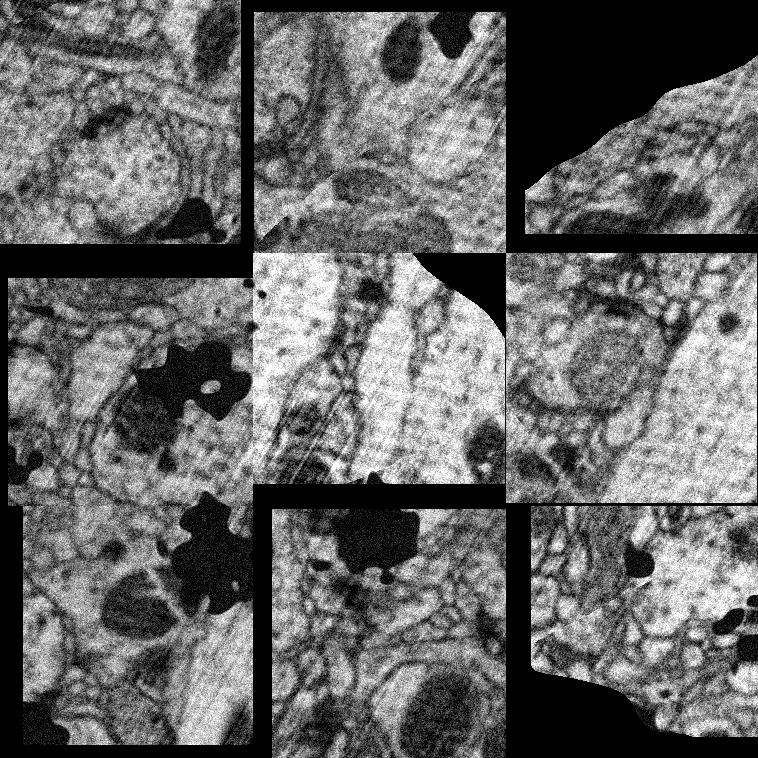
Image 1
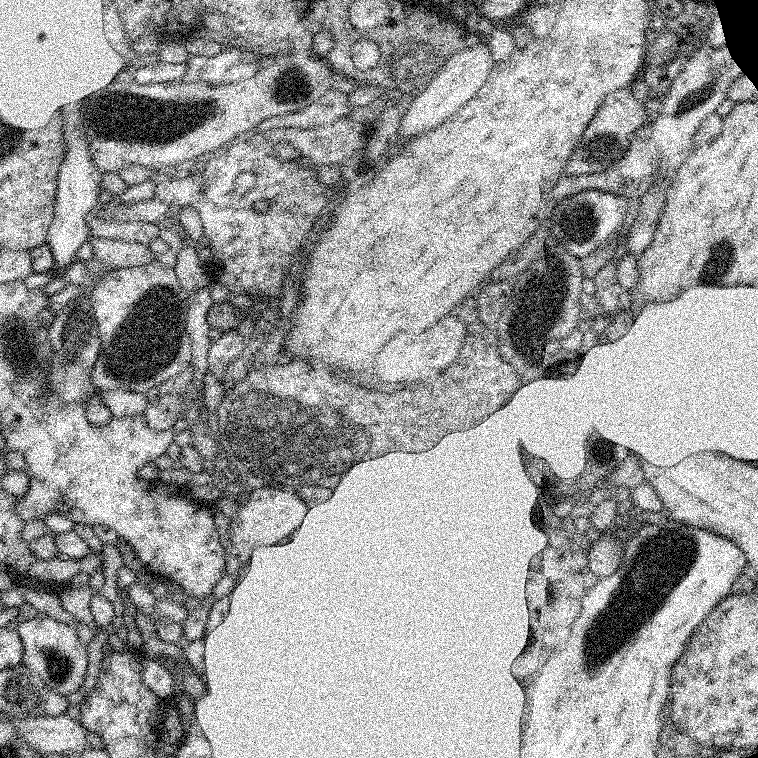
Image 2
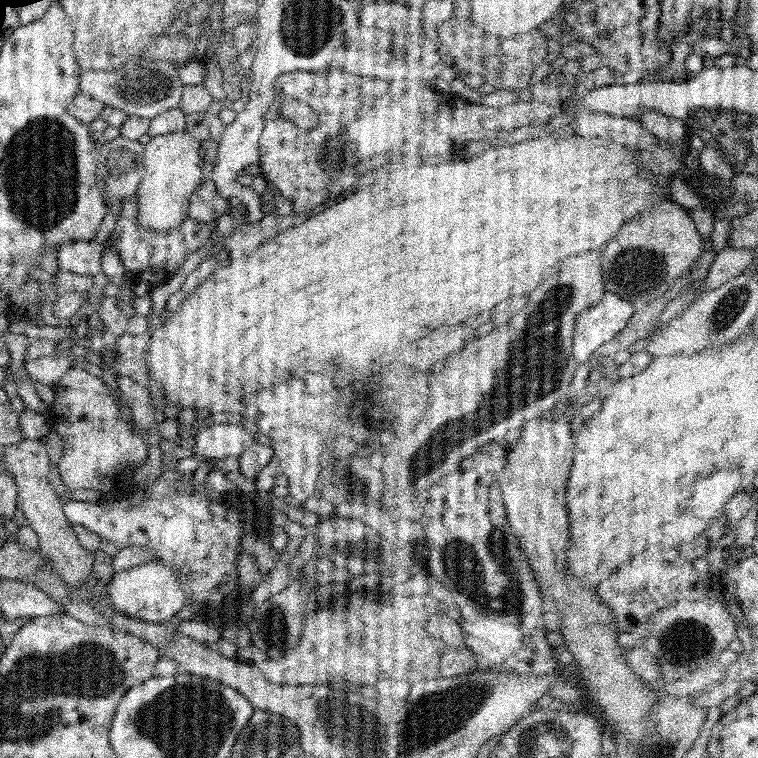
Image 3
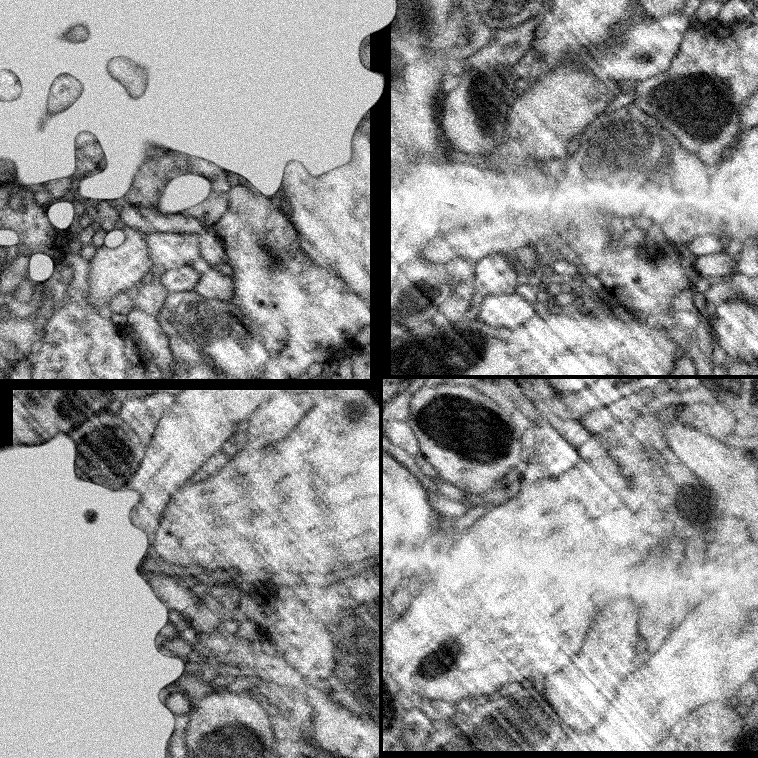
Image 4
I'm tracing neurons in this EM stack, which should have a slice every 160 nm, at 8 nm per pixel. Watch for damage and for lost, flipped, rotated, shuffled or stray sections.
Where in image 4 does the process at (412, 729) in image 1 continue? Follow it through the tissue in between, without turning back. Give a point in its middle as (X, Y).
(124, 260)

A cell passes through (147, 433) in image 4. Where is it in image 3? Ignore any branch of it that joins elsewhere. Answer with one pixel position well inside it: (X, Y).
(599, 325)

